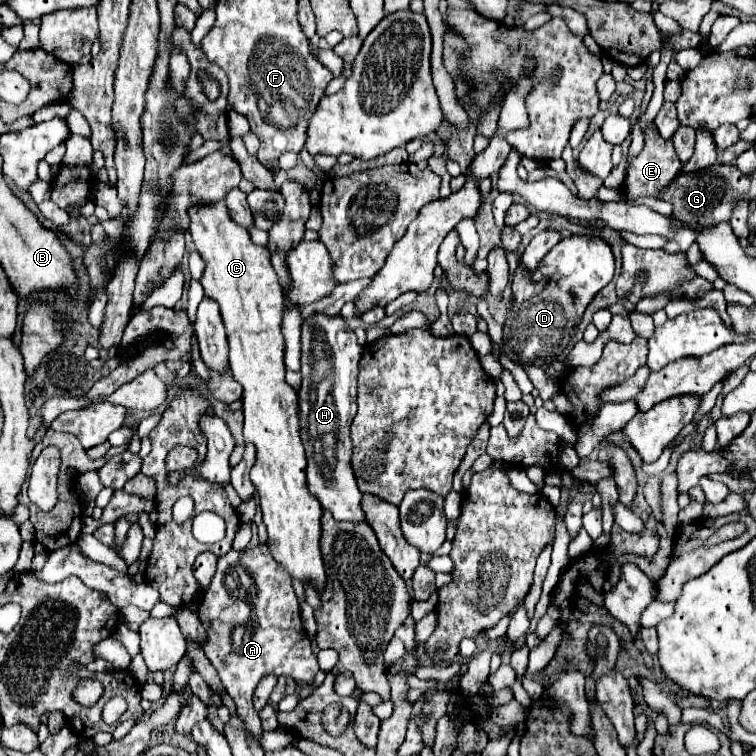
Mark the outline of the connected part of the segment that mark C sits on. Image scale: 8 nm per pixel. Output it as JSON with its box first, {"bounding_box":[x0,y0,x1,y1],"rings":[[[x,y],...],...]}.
{"bounding_box":[189,200,325,592],"rings":[[[223,200],[213,206],[191,208],[189,216],[189,232],[197,252],[207,262],[201,284],[205,296],[219,304],[229,340],[231,372],[243,386],[243,434],[245,442],[257,448],[251,482],[261,500],[263,522],[269,532],[267,546],[273,558],[283,564],[293,578],[309,580],[313,588],[321,592],[325,586],[325,570],[319,552],[323,510],[317,498],[307,490],[307,460],[299,438],[297,392],[285,382],[285,338],[281,332],[285,298],[279,278],[271,266],[267,248],[251,242],[247,230],[229,218]]]}

